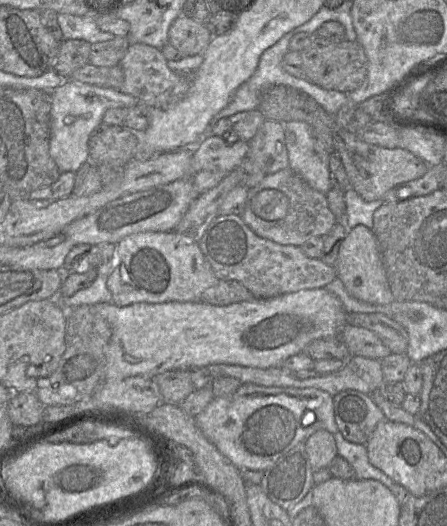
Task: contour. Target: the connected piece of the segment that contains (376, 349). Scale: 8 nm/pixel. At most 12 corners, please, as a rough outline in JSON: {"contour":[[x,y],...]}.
{"contour":[[346,324],[339,337],[351,356],[391,354],[369,329]]}

